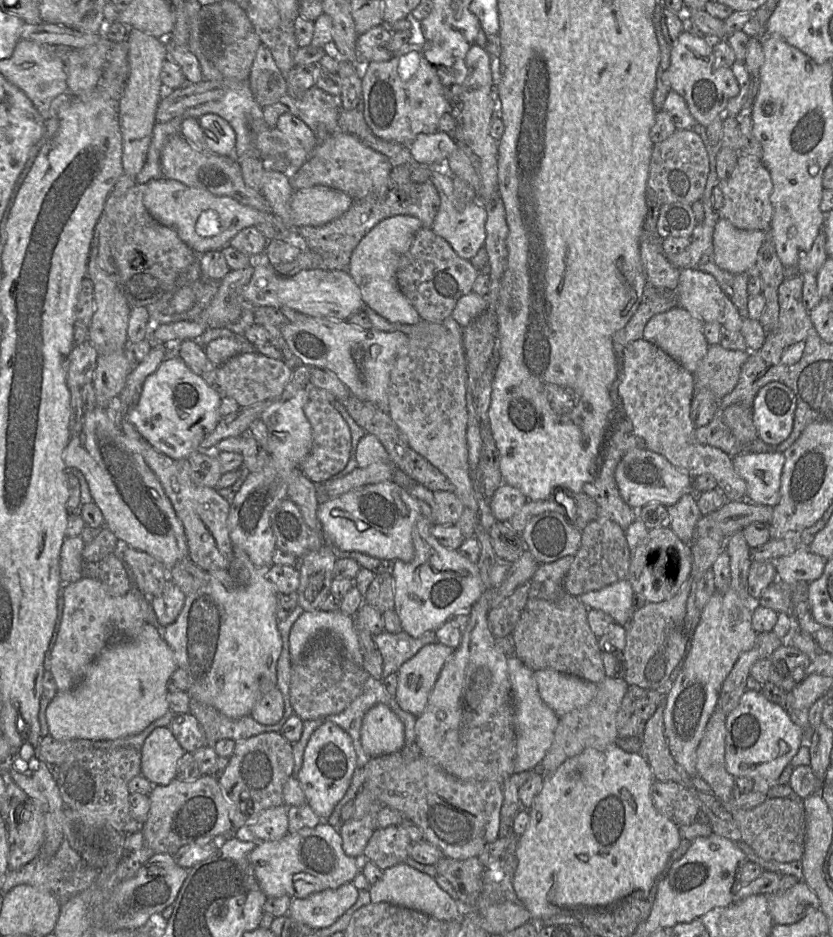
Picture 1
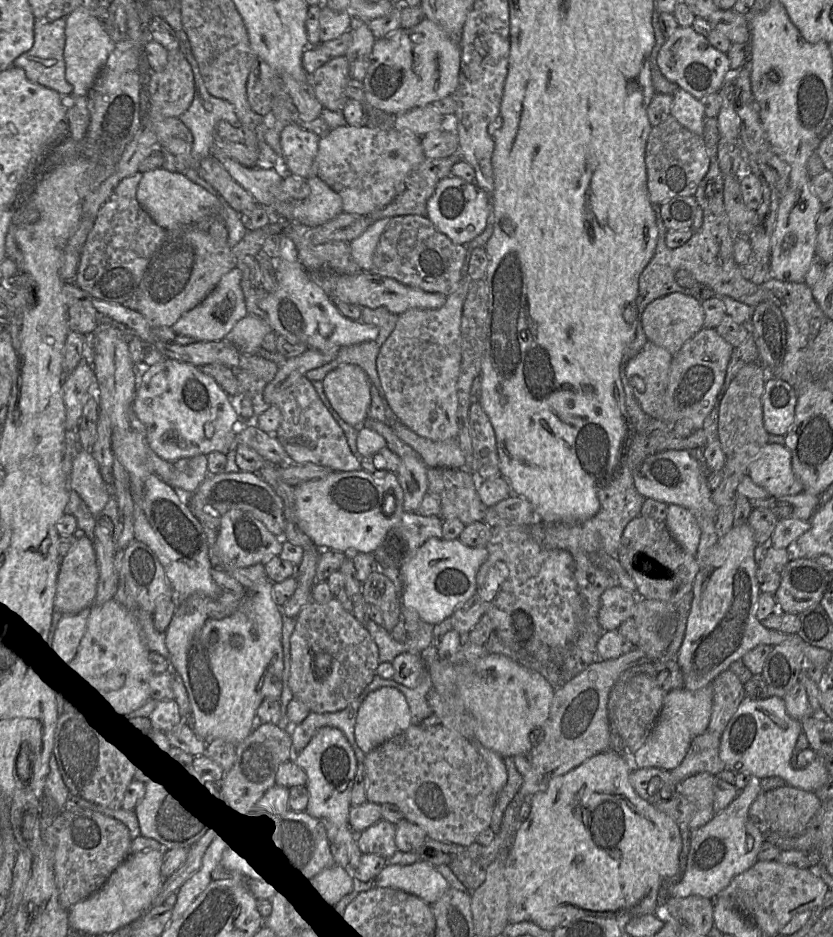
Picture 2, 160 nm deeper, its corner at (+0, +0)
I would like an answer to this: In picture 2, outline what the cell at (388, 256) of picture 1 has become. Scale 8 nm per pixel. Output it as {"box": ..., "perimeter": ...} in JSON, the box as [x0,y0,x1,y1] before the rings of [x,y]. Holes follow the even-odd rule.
{"box":[350,217,390,272],"perimeter":[[[390,217],[377,220],[360,236],[350,242],[351,254],[362,272],[371,272],[373,255],[379,239],[390,222]]]}

